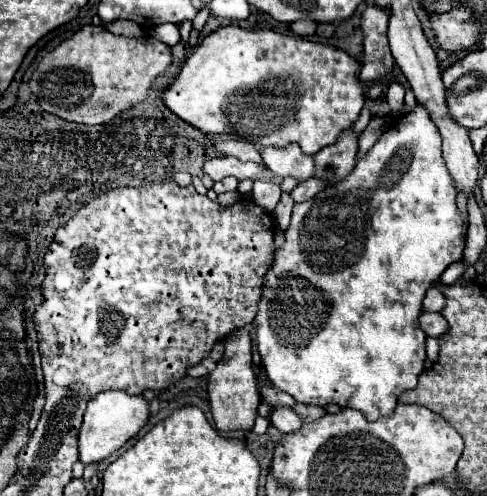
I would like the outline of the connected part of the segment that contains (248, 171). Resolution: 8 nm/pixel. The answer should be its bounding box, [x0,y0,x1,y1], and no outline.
[204,157,268,181]

